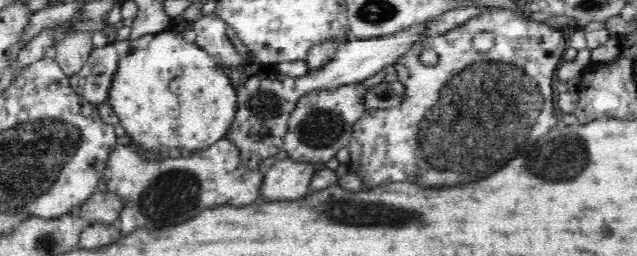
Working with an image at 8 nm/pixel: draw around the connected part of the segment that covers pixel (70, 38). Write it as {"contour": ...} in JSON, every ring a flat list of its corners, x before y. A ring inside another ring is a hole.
{"contour":[[73,30,67,32,65,38,61,42,55,44,53,48,53,58,57,60,57,64,61,66,61,70,65,70,67,76,79,72,83,68,83,64,89,60,93,48,93,36,95,30]]}

